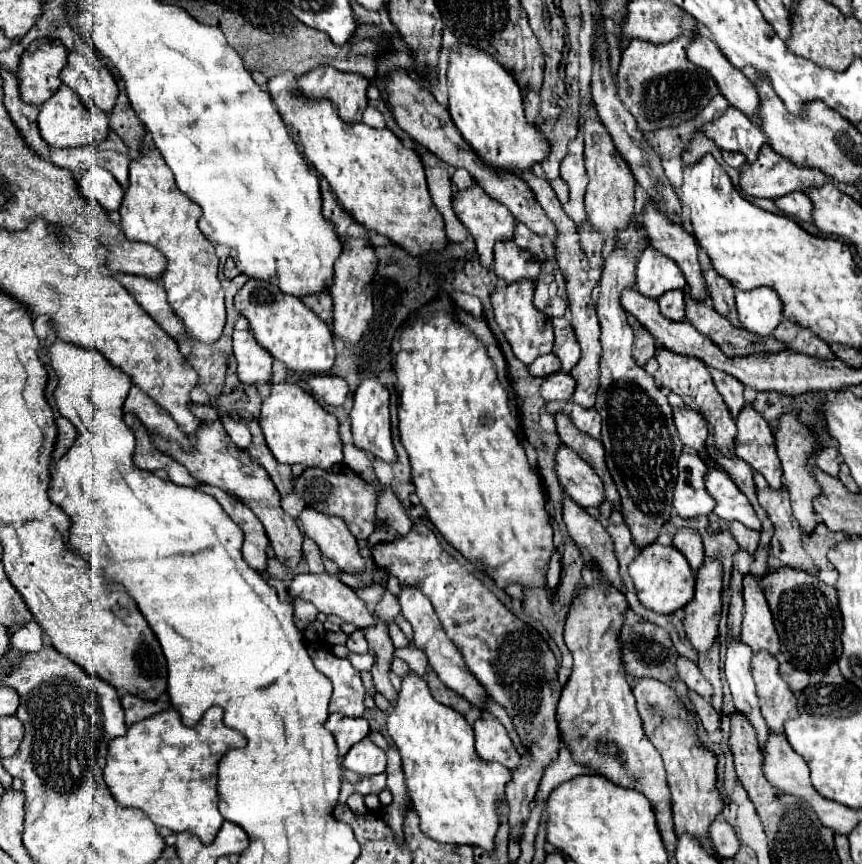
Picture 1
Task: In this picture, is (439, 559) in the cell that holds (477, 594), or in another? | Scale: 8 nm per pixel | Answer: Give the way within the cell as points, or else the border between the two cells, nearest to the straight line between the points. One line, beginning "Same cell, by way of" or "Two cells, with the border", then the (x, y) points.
Same cell, by way of (456, 580)

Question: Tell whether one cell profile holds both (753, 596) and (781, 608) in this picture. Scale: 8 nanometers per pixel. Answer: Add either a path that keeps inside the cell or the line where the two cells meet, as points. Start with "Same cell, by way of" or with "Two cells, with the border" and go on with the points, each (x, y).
Two cells, with the border (758, 579), (760, 588), (762, 588), (762, 590), (764, 591), (770, 610), (772, 611), (774, 624), (780, 639), (781, 653), (780, 657), (778, 658)

